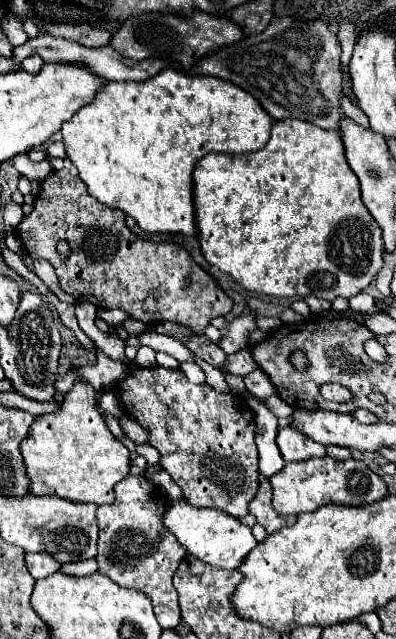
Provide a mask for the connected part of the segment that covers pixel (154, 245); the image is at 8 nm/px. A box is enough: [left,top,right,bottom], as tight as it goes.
[16,158,232,334]

